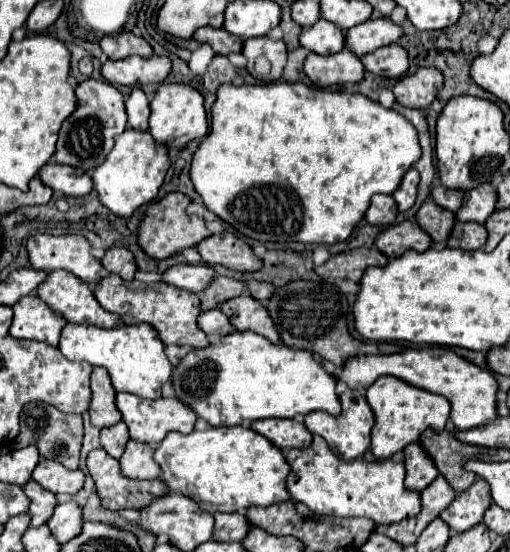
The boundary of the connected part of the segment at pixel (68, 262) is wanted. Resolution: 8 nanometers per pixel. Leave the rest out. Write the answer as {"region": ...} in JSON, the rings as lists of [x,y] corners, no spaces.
{"region":[[[36,234],[28,238],[28,258],[32,268],[52,272],[52,270],[66,270],[78,276],[88,284],[98,284],[102,280],[102,262],[90,254],[90,242],[78,234],[64,234],[64,236],[50,236],[50,234]]]}

